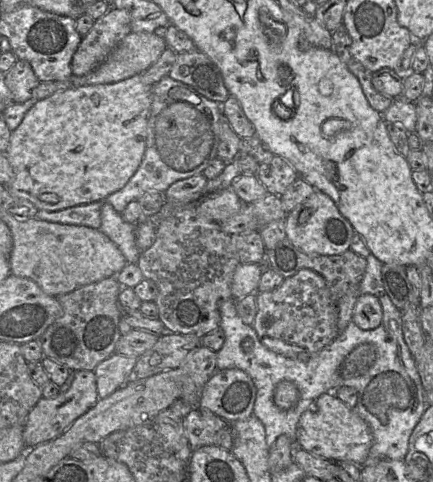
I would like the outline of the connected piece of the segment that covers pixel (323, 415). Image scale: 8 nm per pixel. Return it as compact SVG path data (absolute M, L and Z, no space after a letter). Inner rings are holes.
M327 392L320 395L300 416L296 442L300 448L326 460L349 461L363 466L372 445L372 434L354 409L346 406L334 392Z

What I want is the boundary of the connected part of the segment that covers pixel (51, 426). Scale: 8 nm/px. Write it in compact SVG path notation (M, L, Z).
M79 370L74 372L74 380L68 391L61 392L53 399L42 397L30 411L23 431L23 440L27 449L60 437L79 417L87 413L98 400L94 371Z

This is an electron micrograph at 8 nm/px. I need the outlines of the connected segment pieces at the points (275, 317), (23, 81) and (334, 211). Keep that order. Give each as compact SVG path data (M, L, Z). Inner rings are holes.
M303 268L272 291L256 292L258 312L252 327L262 344L288 358L306 361L329 345L338 333L337 302L332 298L325 279Z
M17 59L11 69L5 73L5 84L12 95L11 103L20 104L31 99L31 93L40 81L27 61Z
M315 190L302 204L287 213L285 231L289 241L310 256L342 254L350 248L354 234L352 225L340 213L333 200L319 190ZM304 209L309 211L309 217L304 224L299 224L298 218Z

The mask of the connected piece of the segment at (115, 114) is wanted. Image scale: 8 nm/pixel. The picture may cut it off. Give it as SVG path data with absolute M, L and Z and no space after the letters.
M140 74L115 83L68 88L56 92L45 99L36 101L25 114L21 124L12 131L9 146L5 152L14 172L13 180L6 185L8 192L13 197L31 202L39 210L59 211L103 200L109 195L121 190L136 173L143 160L146 150L147 123L152 101L152 85L143 83Z

